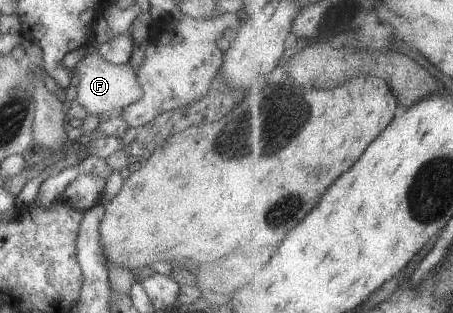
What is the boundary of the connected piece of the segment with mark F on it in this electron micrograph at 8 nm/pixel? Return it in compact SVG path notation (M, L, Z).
M94 51L94 53L86 53L73 69L76 69L76 77L78 77L75 100L86 110L88 116L99 117L99 121L104 121L102 118L104 114L113 110L122 111L124 107L140 101L142 97L140 85L136 83L136 71L132 69L130 63L109 64L97 51Z

